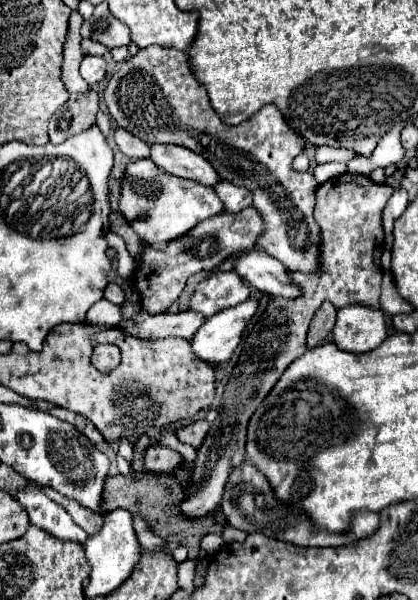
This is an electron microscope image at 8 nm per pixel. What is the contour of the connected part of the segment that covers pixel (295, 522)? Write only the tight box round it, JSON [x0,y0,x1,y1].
[220,461,380,547]

